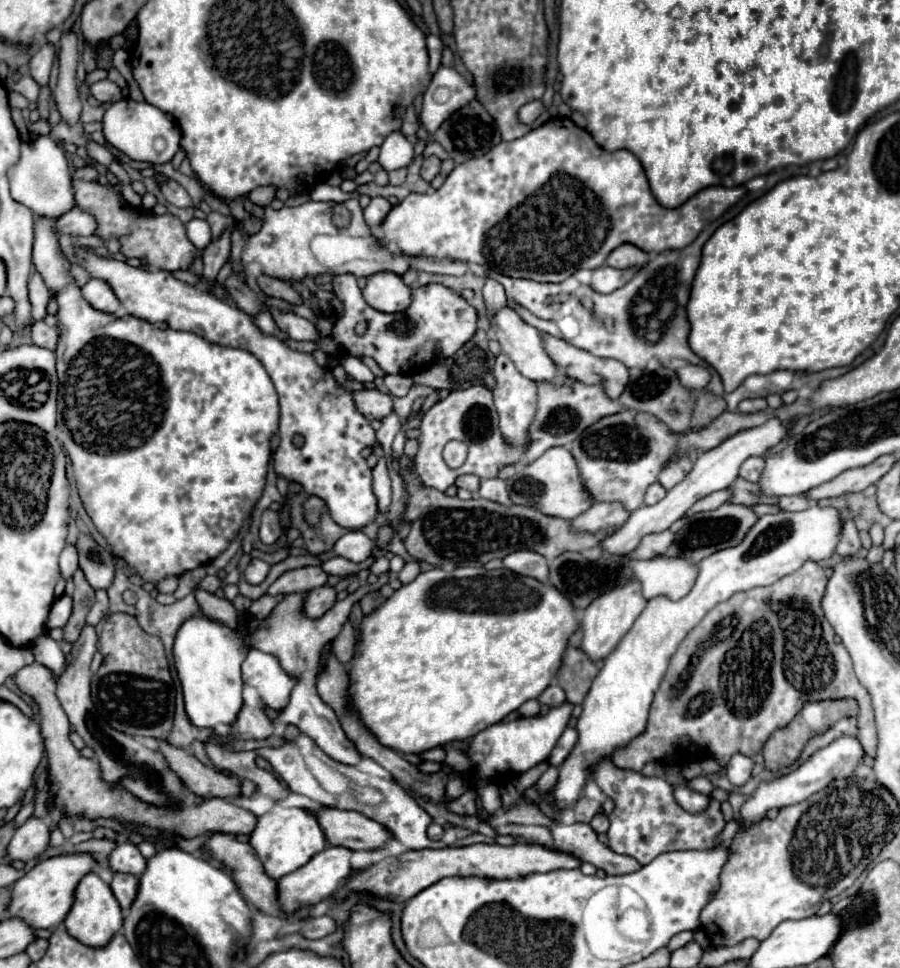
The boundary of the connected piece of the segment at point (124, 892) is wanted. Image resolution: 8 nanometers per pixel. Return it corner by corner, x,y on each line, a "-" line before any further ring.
125,873
113,875
113,881
109,887
123,911
127,911
131,907
131,901
135,899
135,885
137,883
139,883
139,879
135,875
125,875

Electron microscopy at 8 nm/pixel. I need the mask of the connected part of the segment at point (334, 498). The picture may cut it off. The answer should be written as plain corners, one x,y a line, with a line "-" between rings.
83,253
81,265
91,277
105,279
129,315
151,323
167,323
177,331
191,331
211,343
237,347
253,353
267,369
281,405
281,445
273,453
273,467
279,477
299,483
305,493
325,501
335,523
347,529
361,529
377,515
377,499
371,489
371,467
361,451
377,443
375,431
353,401
353,389
343,387
331,369
317,365
311,353
291,349
279,337
263,333
251,315
231,307
207,291
175,279
169,271
143,271
121,261

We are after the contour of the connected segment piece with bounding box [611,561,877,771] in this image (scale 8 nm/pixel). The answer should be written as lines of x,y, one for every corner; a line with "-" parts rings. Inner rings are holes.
805,561
801,569
797,569
797,571
791,573
791,575
781,577
781,579
775,581
773,585
755,587
755,589
749,589
749,591
745,591
745,593
737,593
737,595
733,595
729,601
719,603
715,609
711,609
711,613
707,613
707,615
703,617
703,621
701,621
697,627
691,629
691,633
681,641
677,653
671,657
669,669
667,669
667,673
665,673
665,677
663,677
663,681
661,681
661,685
659,685
659,689
657,689
657,693
655,693
653,703
651,703
651,711
649,711
649,721
647,721
645,733
639,735
639,737
635,737
635,741
631,741
627,747
617,749
617,751
613,753
611,761
615,763
615,767
619,767
619,769
629,769
629,771
641,771
647,761
667,761
667,763
671,763
671,761
683,757
683,755
685,755
685,747
689,747
689,745
695,745
699,751
709,751
709,757
713,757
719,765
727,765
727,761
729,761
735,753
741,753
741,755
747,755
747,757
755,757
757,753
761,753
761,749
763,749
765,741
771,737
771,733
773,733
775,729
781,729
781,727
789,725
789,723
793,721
793,717
801,711
801,707
803,707
807,701
843,699
843,697
853,697
853,699
857,699
857,703
859,703
859,707
861,707
859,721
861,721
861,723
863,723
863,721
869,721
869,739
861,739
861,745
863,745
863,749
865,749
865,753
867,753
869,757
875,757
875,753
877,753
877,727
875,727
875,717
873,717
873,707
871,707
871,695
869,695
869,691
859,683
859,679
855,677
855,671
853,671
851,657
849,657
847,649
845,649
843,645
837,645
837,641
835,641
835,631
833,631
831,625
825,621
825,617
823,617
823,613
821,613
821,609
819,609
819,601
821,601
821,595
823,595
825,585
827,585
825,571
823,571
815,561
-
815,647
823,647
823,655
817,657
817,655
815,655
-
799,655
805,655
807,659
801,659
801,661
795,659
795,657
799,657

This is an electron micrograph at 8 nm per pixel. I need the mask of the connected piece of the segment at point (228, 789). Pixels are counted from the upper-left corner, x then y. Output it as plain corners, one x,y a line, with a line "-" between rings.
159,741
159,753
167,759
169,769
181,779
181,783
203,799
211,797
239,797
239,779
223,775
205,767
189,751
175,747
167,741

